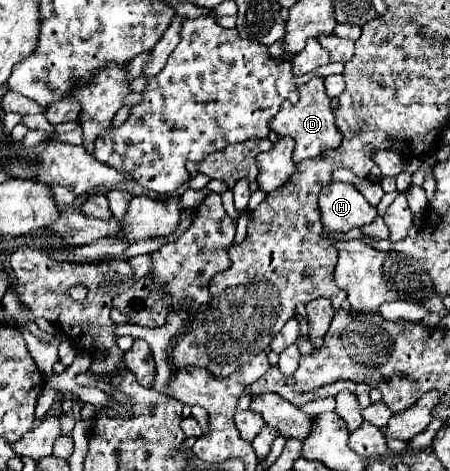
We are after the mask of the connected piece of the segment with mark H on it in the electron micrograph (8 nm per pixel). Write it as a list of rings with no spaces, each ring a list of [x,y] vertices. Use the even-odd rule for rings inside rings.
[[[331,182],[319,196],[321,224],[335,232],[347,232],[355,226],[371,224],[377,210],[351,184]]]

